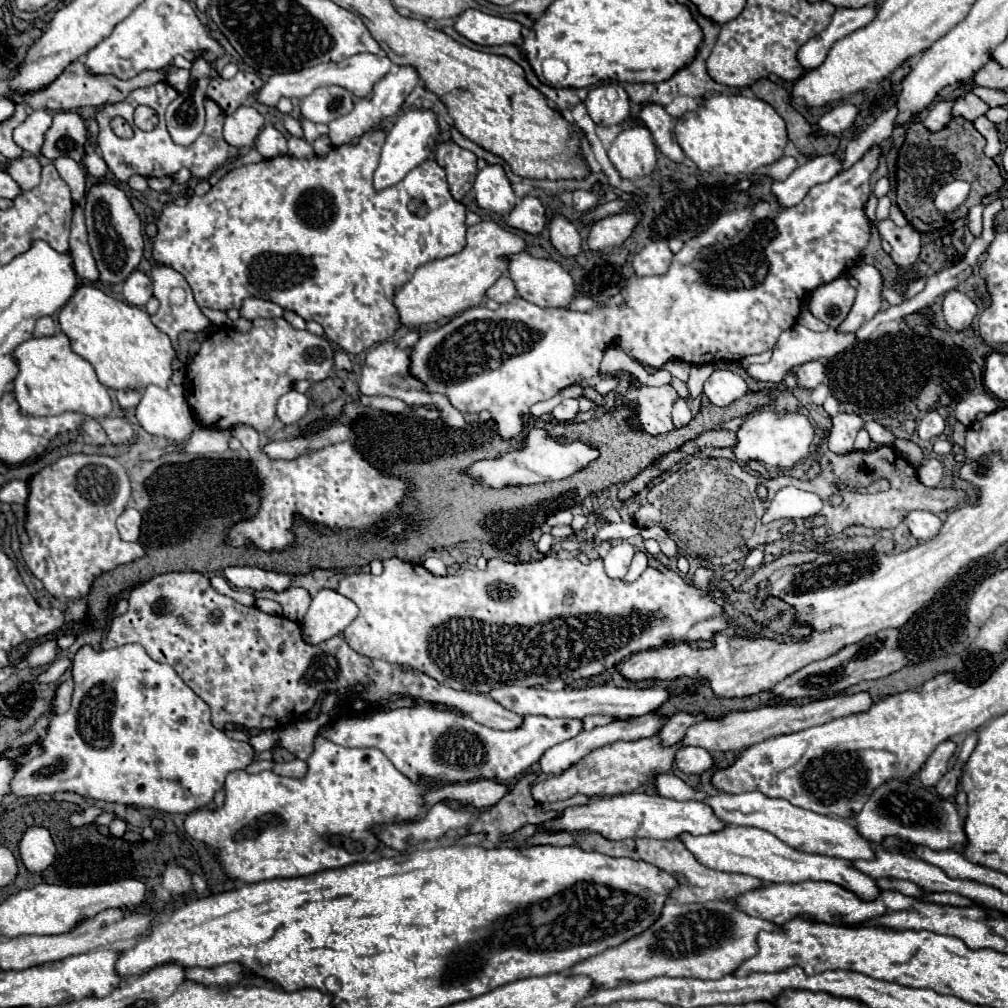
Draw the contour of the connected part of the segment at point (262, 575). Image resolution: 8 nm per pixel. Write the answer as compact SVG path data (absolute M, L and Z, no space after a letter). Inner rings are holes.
M226 567L224 577L234 585L236 589L270 589L270 591L284 591L290 587L296 575L288 573L276 573L276 571L264 571L260 567Z

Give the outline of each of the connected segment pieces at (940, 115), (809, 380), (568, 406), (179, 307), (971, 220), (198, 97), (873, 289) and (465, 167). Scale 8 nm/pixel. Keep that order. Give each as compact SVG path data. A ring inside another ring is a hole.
M938 101L934 107L930 107L928 115L924 117L924 127L928 131L940 131L942 127L948 125L950 121L950 109L952 109L952 101Z
M808 361L808 363L802 363L796 371L796 379L798 379L798 385L802 389L814 389L818 387L826 377L826 365L820 363L820 361Z
M564 399L552 411L552 415L558 421L572 421L576 417L576 413L578 413L578 399Z
M152 263L152 283L154 283L154 297L160 301L160 309L150 319L162 333L166 333L172 339L172 347L174 347L174 351L178 351L178 333L204 331L210 325L210 321L202 315L200 307L196 305L196 301L192 297L192 289L186 283L186 279L172 267Z
M981 203L975 206L972 206L969 209L969 213L967 216L967 226L970 231L972 231L972 235L980 235L982 233L982 215L985 206Z
M200 55L192 61L188 89L166 109L166 125L174 143L190 145L204 129L204 97L212 77L212 63Z
M858 263L852 271L852 277L860 281L856 301L848 313L848 317L836 327L838 333L854 333L866 321L870 321L882 305L882 275L876 267L868 263Z
M440 141L436 147L436 161L446 169L450 193L454 199L462 199L476 179L476 155L458 147L456 143Z

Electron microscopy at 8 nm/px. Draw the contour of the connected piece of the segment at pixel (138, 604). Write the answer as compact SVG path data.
M164 573L156 575L144 585L138 585L132 589L128 599L128 611L120 617L116 617L110 625L108 637L102 641L102 649L120 647L126 643L140 643L152 659L158 663L168 663L176 669L180 679L202 699L208 703L212 711L212 725L216 729L224 729L224 723L242 725L248 729L276 729L280 725L290 723L292 719L304 715L314 707L314 703L320 699L322 693L328 691L340 691L340 701L348 697L348 685L350 683L364 683L374 681L374 687L364 689L356 687L364 695L364 699L378 701L384 695L392 693L410 693L414 697L420 697L424 701L442 703L448 705L468 717L472 717L476 723L492 727L492 729L512 729L520 725L520 715L512 715L512 711L504 711L494 699L488 699L480 693L470 691L456 691L450 687L440 685L436 679L428 677L426 673L406 669L400 665L392 665L380 659L370 659L360 653L356 653L342 635L336 635L328 641L322 641L318 645L310 645L300 635L300 625L288 617L282 615L268 615L260 611L258 607L246 607L226 595L220 595L202 573Z

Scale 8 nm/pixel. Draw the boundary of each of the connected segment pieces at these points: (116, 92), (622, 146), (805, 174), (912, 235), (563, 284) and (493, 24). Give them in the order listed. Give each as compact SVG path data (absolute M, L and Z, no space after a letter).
M74 61L48 87L34 91L34 93L18 95L18 99L24 101L32 109L50 109L50 111L70 111L70 109L78 109L84 105L102 107L104 103L116 103L116 99L126 99L130 95L130 91L134 91L138 87L154 85L154 83L164 81L164 79L166 79L164 71L142 71L140 75L124 81L124 79L118 79L114 75L94 75L84 67L82 61Z
M630 119L630 125L612 143L608 157L622 177L648 177L656 167L656 147L650 131L638 125L636 119Z
M818 155L796 167L784 181L776 181L772 185L772 195L780 201L782 207L794 207L814 185L826 183L838 175L840 169L842 159L838 155Z
M874 219L874 227L878 229L880 237L884 237L892 245L890 257L895 263L898 263L899 268L906 269L918 259L920 233L910 223L906 227L898 227L890 219L884 219L884 221Z
M520 253L510 257L510 269L508 275L514 279L518 295L538 307L554 307L554 309L568 309L570 301L576 299L576 287L572 275L556 261L550 259L538 259L530 253Z
M478 9L464 11L456 23L456 31L478 45L506 45L522 41L522 25L514 19L482 13Z

